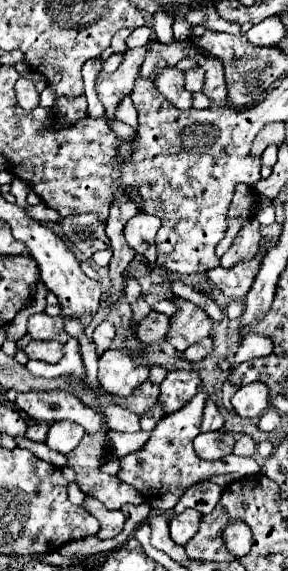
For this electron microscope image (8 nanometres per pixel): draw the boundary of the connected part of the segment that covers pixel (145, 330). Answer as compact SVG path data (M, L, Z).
M149 312L137 326L137 336L147 346L159 346L169 332L169 318L159 312Z

